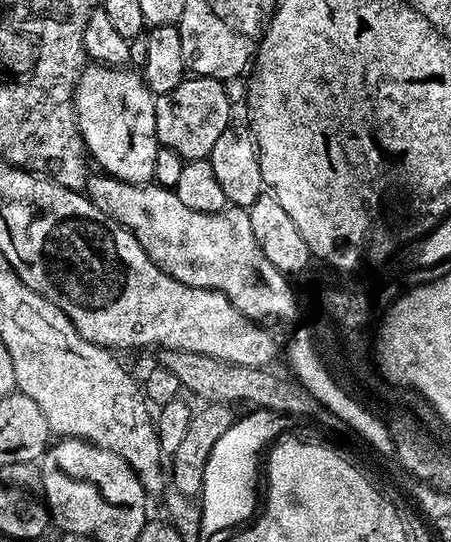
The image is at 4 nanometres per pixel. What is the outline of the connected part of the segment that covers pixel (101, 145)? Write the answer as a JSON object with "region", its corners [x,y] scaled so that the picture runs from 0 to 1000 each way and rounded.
{"region":[[[228,120],[188,122],[184,138],[169,153],[169,177],[160,183],[160,199],[169,205],[169,229],[195,284],[224,317],[248,323],[282,338],[335,338],[341,332],[341,290],[355,273],[346,258],[346,177],[319,153],[319,140],[308,129],[284,131],[282,122],[235,124]]]}

